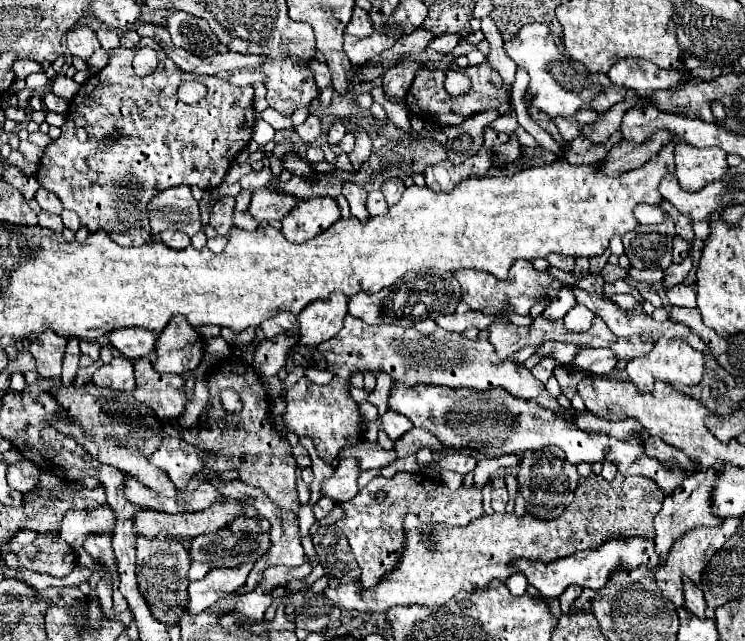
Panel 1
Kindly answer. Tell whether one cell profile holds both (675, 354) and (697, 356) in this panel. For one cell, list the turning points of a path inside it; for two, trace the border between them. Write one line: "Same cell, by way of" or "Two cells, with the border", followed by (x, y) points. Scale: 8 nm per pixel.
Same cell, by way of (686, 357)

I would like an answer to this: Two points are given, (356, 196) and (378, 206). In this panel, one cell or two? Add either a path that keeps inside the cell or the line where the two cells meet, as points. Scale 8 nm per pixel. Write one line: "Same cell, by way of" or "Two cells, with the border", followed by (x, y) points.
Two cells, with the border (368, 192), (366, 208), (369, 212), (370, 217)

